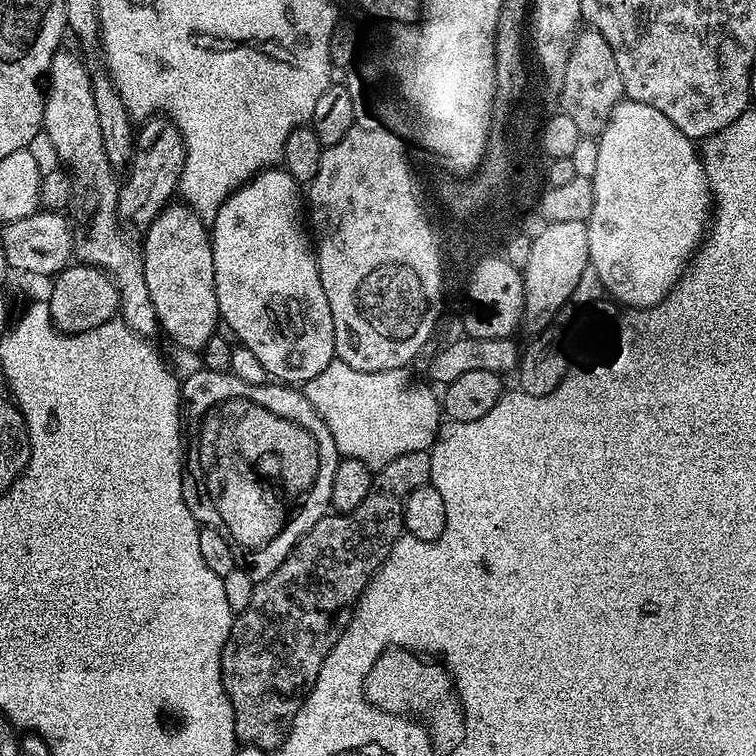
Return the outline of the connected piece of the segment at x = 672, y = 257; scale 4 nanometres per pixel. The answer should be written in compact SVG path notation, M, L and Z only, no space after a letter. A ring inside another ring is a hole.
M624 98L609 116L605 128L601 130L597 139L598 164L592 176L594 186L594 210L588 219L588 237L590 238L590 254L588 259L591 266L596 269L601 282L604 284L604 291L608 296L612 295L620 304L625 304L625 309L649 308L666 298L666 294L672 291L680 283L680 277L684 275L685 268L692 263L692 258L700 247L709 227L710 213L713 211L712 191L708 189L708 179L704 173L704 165L698 155L698 148L693 141L689 140L662 110L654 110L654 106L646 106L642 102Z

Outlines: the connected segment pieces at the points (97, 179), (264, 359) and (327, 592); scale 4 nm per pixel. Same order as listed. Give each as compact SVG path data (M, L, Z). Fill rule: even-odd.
M57 52L48 67L46 77L46 95L44 98L43 135L48 135L52 148L56 151L61 164L71 175L70 218L72 221L72 250L77 263L101 268L115 283L118 294L119 317L127 328L136 335L147 336L159 333L157 314L154 313L153 302L146 285L143 257L124 236L119 224L117 202L119 200L120 182L115 178L115 171L106 158L105 147L102 146L102 132L98 125L97 107L94 106L92 79L85 61L76 62L70 56L60 56Z
M273 166L264 169L251 180L248 180L241 188L231 192L224 200L216 215L210 220L210 239L212 242L212 253L214 254L214 286L218 298L218 310L221 321L237 336L243 347L250 349L258 362L268 371L269 377L283 382L289 386L303 386L308 380L314 378L330 366L336 354L334 346L334 318L330 314L330 302L326 302L326 290L322 290L322 278L316 265L316 254L313 241L310 239L309 229L306 227L306 200L302 195L302 188L295 178L285 171L283 167Z
M427 451L406 453L394 458L388 465L375 473L372 493L362 502L362 506L358 506L352 512L326 514L290 550L290 554L282 562L282 566L278 566L278 570L274 570L274 574L270 574L270 578L256 584L254 594L250 598L250 606L246 606L246 610L233 619L228 641L224 643L224 649L220 655L220 681L224 687L224 693L230 698L230 706L234 710L234 730L236 731L236 739L241 745L249 744L252 748L265 748L265 750L280 748L284 739L288 737L294 713L300 707L308 691L312 688L343 688L340 680L332 680L332 664L326 662L326 658L329 654L334 654L334 647L336 647L336 643L332 641L332 632L328 632L328 620L332 620L332 612L336 612L336 608L340 608L340 604L355 605L359 600L369 579L380 569L381 562L391 554L392 543L405 531L404 499L416 488L429 483L431 479L430 455ZM324 676L328 676L328 680L332 680L332 684L324 684Z

